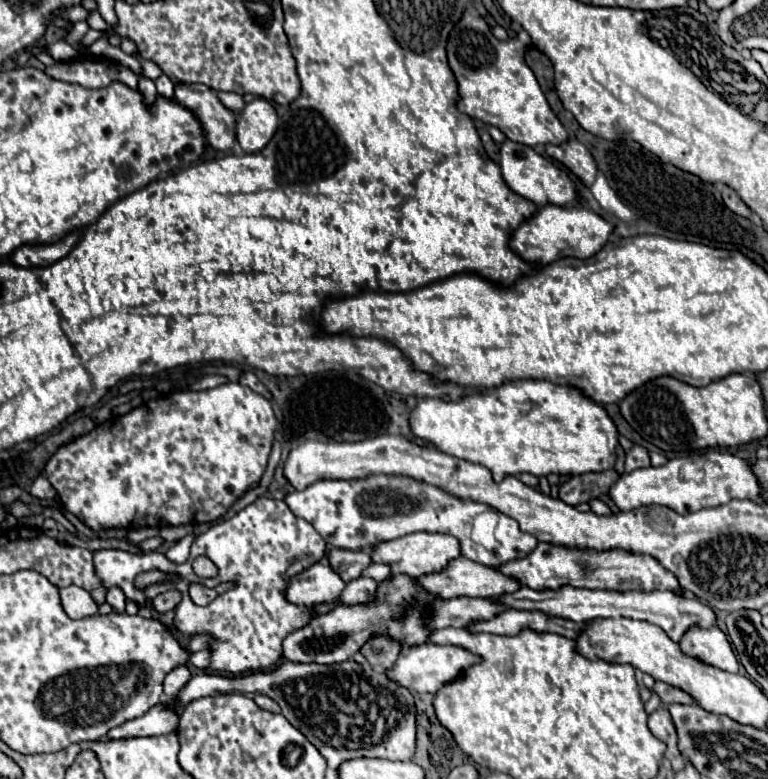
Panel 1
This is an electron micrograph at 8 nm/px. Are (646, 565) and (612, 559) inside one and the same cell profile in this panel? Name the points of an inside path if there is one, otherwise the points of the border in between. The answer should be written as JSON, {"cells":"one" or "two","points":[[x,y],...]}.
{"cells":"one","points":[[629,562]]}

